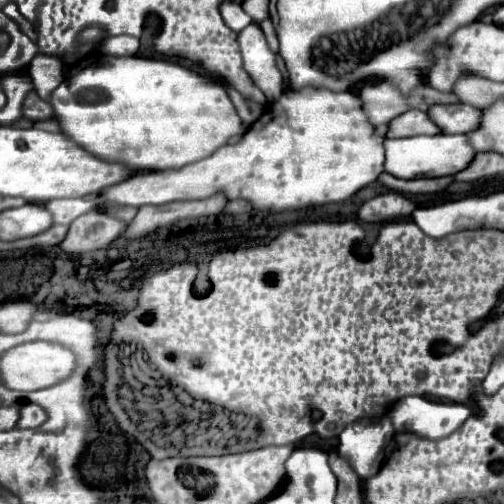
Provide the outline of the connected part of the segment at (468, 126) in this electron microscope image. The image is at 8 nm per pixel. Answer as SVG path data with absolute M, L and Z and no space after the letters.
M465 103L457 105L433 105L429 109L431 119L441 127L443 133L471 133L479 129L483 111Z

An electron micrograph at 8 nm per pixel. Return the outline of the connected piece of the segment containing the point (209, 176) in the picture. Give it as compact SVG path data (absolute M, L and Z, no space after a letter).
M303 87L301 91L287 89L277 101L271 103L271 113L267 109L235 145L223 145L211 157L185 165L181 169L141 171L131 179L105 189L101 197L107 197L121 205L141 207L185 199L207 199L223 193L227 199L249 201L257 211L287 211L341 203L353 197L359 189L377 181L377 177L385 171L383 141L385 137L377 135L375 127L369 123L359 93L335 93L323 87Z

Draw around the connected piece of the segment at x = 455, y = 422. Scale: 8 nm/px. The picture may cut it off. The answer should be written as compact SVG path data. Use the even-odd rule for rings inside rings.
M405 397L389 413L395 433L413 433L421 439L449 437L472 414L461 403L429 401L425 397Z

